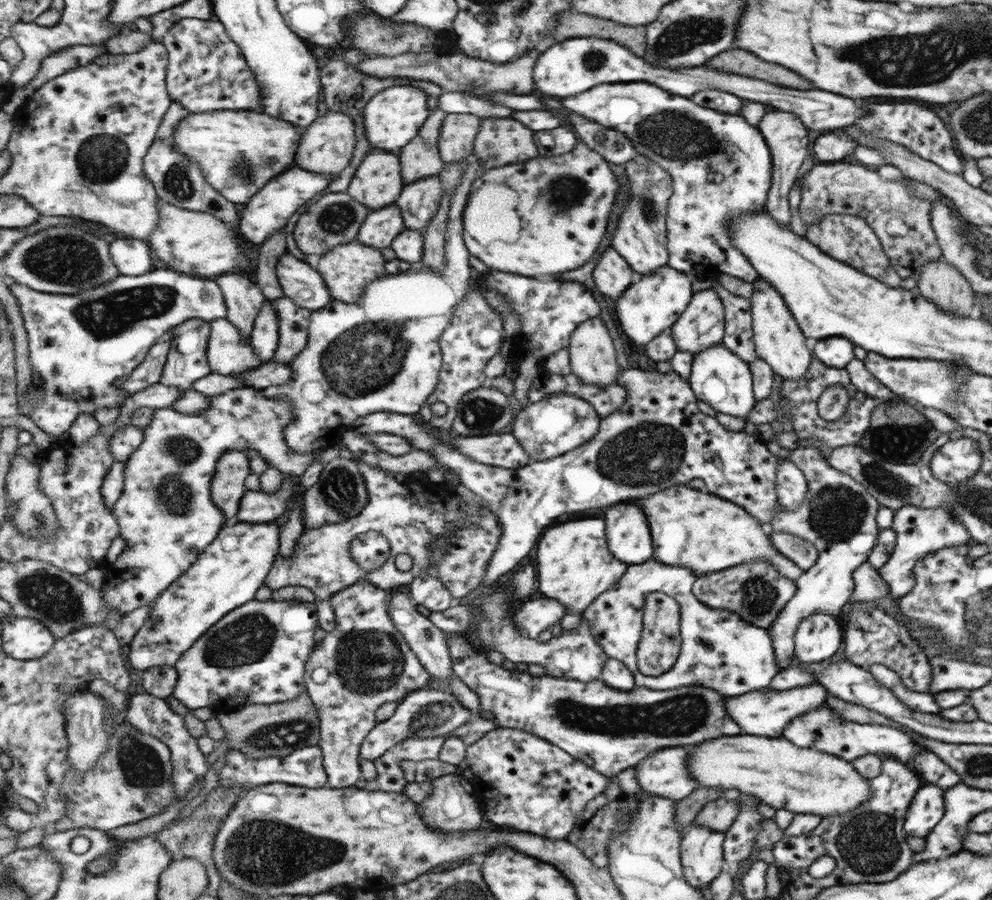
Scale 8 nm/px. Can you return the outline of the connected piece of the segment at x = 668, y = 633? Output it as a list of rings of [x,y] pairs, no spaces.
[[[650,592],[646,596],[646,607],[643,608],[643,644],[639,644],[639,668],[647,676],[657,676],[668,671],[680,651],[680,630],[678,605],[666,594]]]

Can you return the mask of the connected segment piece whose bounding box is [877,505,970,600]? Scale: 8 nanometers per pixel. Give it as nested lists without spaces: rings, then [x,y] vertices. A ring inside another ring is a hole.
[[[905,505],[894,512],[890,529],[896,534],[894,549],[883,566],[877,570],[878,575],[886,582],[890,592],[889,600],[899,600],[915,585],[912,573],[913,565],[928,552],[938,551],[948,546],[963,546],[969,542],[969,533],[949,511],[943,507],[922,509]]]

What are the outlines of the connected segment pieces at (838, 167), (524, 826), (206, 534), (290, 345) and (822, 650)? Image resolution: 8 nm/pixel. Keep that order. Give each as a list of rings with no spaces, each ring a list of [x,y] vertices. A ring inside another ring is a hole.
[[[820,163],[813,164],[811,169],[801,177],[801,193],[797,216],[807,227],[817,218],[826,214],[851,214],[862,217],[864,221],[875,232],[883,251],[889,257],[891,267],[901,278],[917,276],[921,274],[921,268],[925,264],[941,258],[942,249],[939,248],[938,239],[935,236],[933,226],[930,224],[930,202],[923,199],[916,199],[910,195],[908,186],[899,180],[885,180],[877,175],[875,169],[866,169],[864,165],[850,163]]]
[[[495,728],[483,735],[478,741],[473,743],[468,748],[466,759],[457,766],[461,775],[473,786],[473,797],[479,803],[486,815],[485,819],[488,819],[491,823],[499,825],[502,828],[511,827],[516,831],[535,834],[537,836],[546,837],[551,840],[563,840],[571,834],[576,828],[579,815],[586,810],[589,802],[598,796],[599,793],[607,786],[608,777],[603,776],[600,772],[595,772],[590,766],[583,764],[582,761],[572,757],[570,753],[563,752],[563,749],[558,745],[551,744],[550,741],[543,740],[542,737],[535,736],[534,733],[530,733],[518,728]]]
[[[243,387],[227,391],[219,397],[211,397],[211,407],[201,414],[177,412],[172,407],[154,409],[151,422],[143,428],[142,445],[127,460],[124,491],[113,510],[128,545],[125,552],[112,563],[117,578],[105,580],[101,587],[109,610],[121,612],[125,616],[141,606],[155,603],[167,588],[199,560],[203,551],[218,538],[222,528],[232,523],[226,520],[224,512],[215,503],[212,492],[218,464],[226,452],[247,449],[259,451],[267,463],[273,464],[284,475],[299,477],[307,472],[307,468],[311,468],[311,464],[315,464],[315,460],[321,460],[327,465],[340,458],[341,450],[337,446],[301,455],[290,450],[285,430],[290,420],[294,419],[292,410],[289,401],[267,399],[257,389]]]
[[[287,296],[271,302],[279,316],[280,346],[275,361],[290,365],[297,355],[301,355],[301,351],[307,349],[312,311]]]
[[[819,613],[801,620],[793,636],[794,658],[800,663],[827,661],[841,646],[841,630],[835,618]]]

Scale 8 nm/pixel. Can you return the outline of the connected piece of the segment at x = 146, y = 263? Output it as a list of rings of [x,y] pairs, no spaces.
[[[115,238],[110,244],[110,253],[121,275],[144,275],[153,270],[153,252],[146,240]]]

